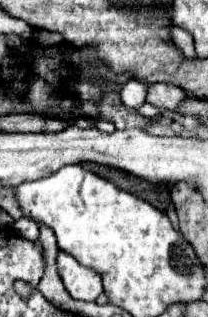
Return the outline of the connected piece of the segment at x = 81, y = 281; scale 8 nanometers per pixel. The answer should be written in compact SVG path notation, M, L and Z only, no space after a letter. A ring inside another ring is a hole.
M58 252L56 268L58 268L58 274L64 282L66 292L72 298L76 298L76 300L96 300L98 294L102 294L100 276L94 270L88 270L82 264L78 264L66 252Z

